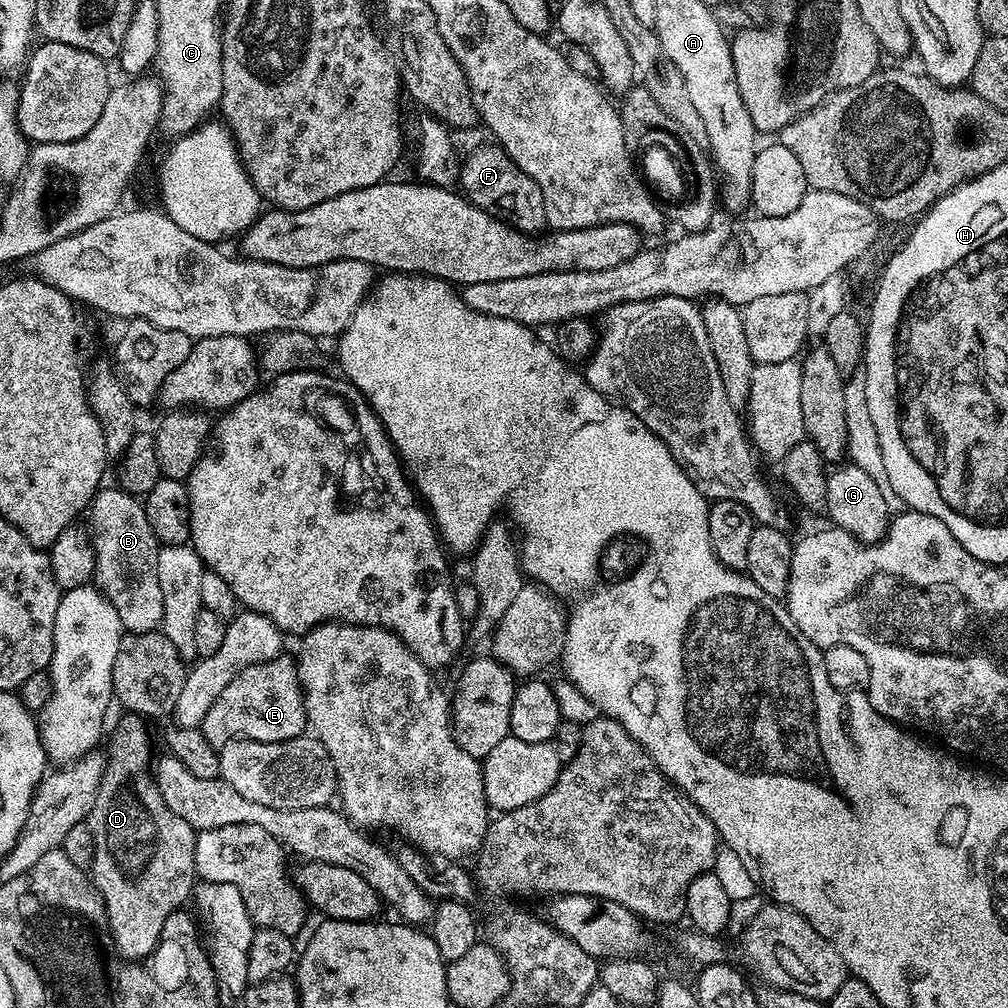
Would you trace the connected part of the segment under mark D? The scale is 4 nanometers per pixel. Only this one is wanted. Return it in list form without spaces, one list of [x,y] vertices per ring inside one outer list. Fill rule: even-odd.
[[[124,714],[124,717],[117,722],[116,729],[113,730],[112,737],[108,740],[108,748],[106,747],[106,763],[102,774],[102,782],[98,786],[98,794],[94,798],[86,821],[94,834],[94,842],[96,843],[94,846],[94,862],[90,869],[90,879],[96,891],[104,899],[104,913],[108,919],[111,943],[114,945],[115,951],[117,953],[120,951],[125,956],[123,959],[128,962],[143,961],[144,957],[149,956],[155,950],[157,942],[160,941],[162,926],[166,926],[166,918],[170,918],[170,914],[181,911],[187,905],[184,904],[187,900],[189,903],[190,897],[194,892],[194,885],[198,880],[196,875],[196,838],[198,833],[195,828],[190,826],[190,822],[178,818],[178,814],[174,814],[174,810],[170,810],[170,806],[166,806],[162,794],[156,788],[156,781],[150,771],[154,764],[152,740],[148,737],[148,728],[144,724],[147,724],[145,717],[135,714]]]

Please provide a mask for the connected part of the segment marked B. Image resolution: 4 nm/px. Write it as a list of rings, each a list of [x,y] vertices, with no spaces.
[[[106,486],[97,491],[88,507],[89,514],[88,532],[95,551],[95,570],[92,579],[95,587],[114,606],[125,631],[129,633],[157,631],[162,618],[162,588],[158,581],[158,554],[161,547],[159,535],[143,503],[132,493],[118,486],[113,488]]]

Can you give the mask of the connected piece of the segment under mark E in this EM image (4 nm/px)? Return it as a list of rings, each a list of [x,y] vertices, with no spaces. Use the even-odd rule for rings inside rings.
[[[281,654],[239,672],[234,682],[218,694],[218,702],[210,706],[210,714],[206,714],[202,727],[206,738],[216,749],[237,738],[282,742],[305,735],[304,694],[295,659],[291,655]]]

